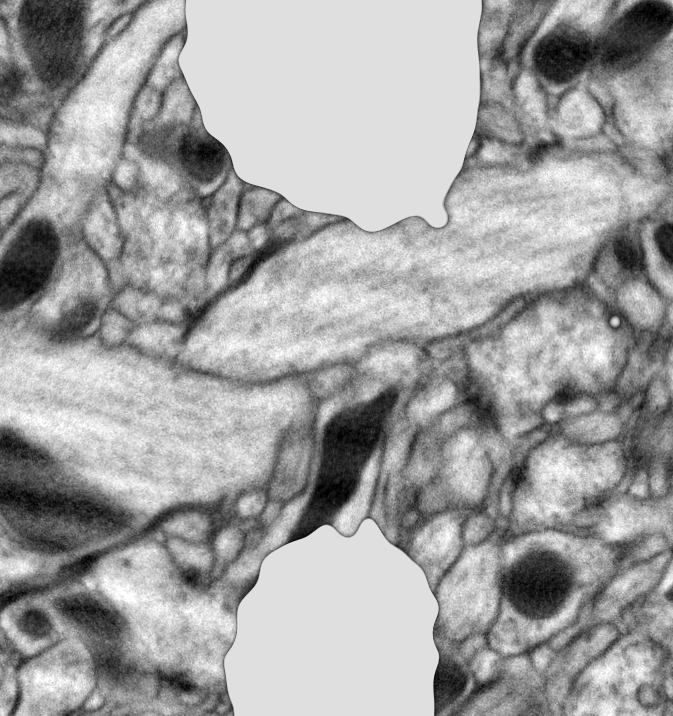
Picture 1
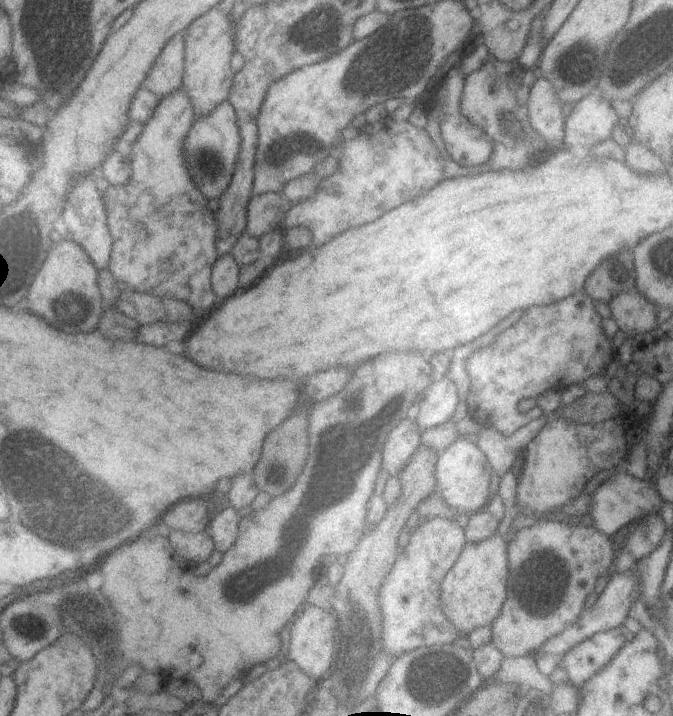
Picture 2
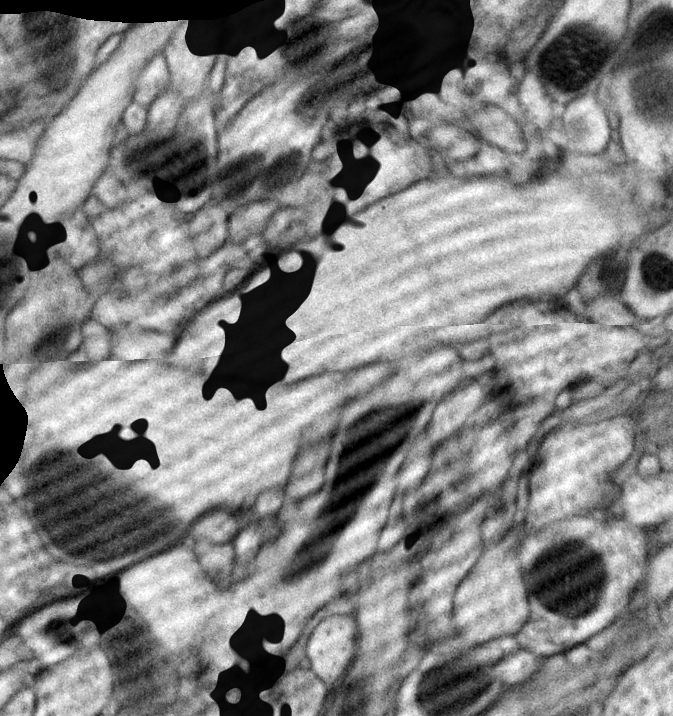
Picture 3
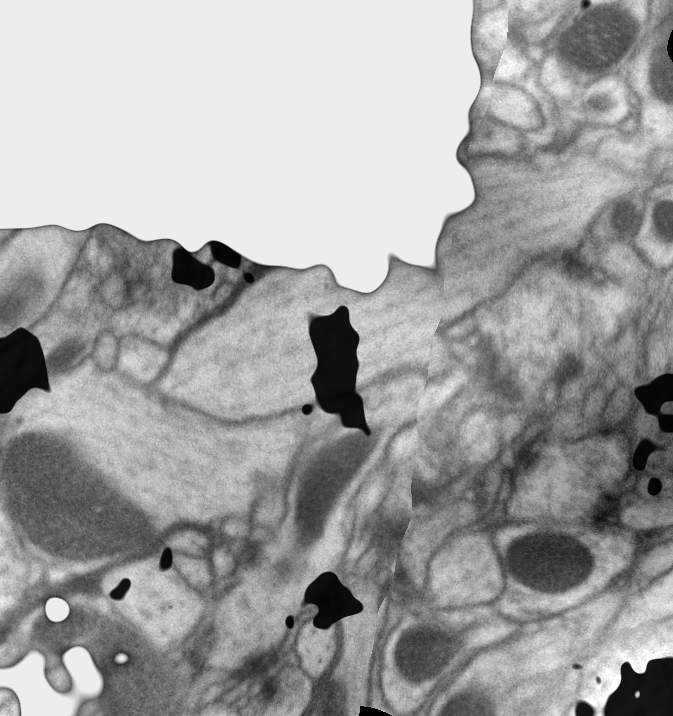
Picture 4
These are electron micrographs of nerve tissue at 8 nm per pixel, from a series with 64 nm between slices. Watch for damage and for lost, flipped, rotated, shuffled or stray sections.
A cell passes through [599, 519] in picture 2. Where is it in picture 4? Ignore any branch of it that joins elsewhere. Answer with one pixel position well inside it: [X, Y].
[650, 516]

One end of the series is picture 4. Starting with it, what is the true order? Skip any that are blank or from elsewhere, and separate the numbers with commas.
4, 3, 1, 2

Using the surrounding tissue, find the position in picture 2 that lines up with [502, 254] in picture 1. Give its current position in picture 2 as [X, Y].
[505, 266]

